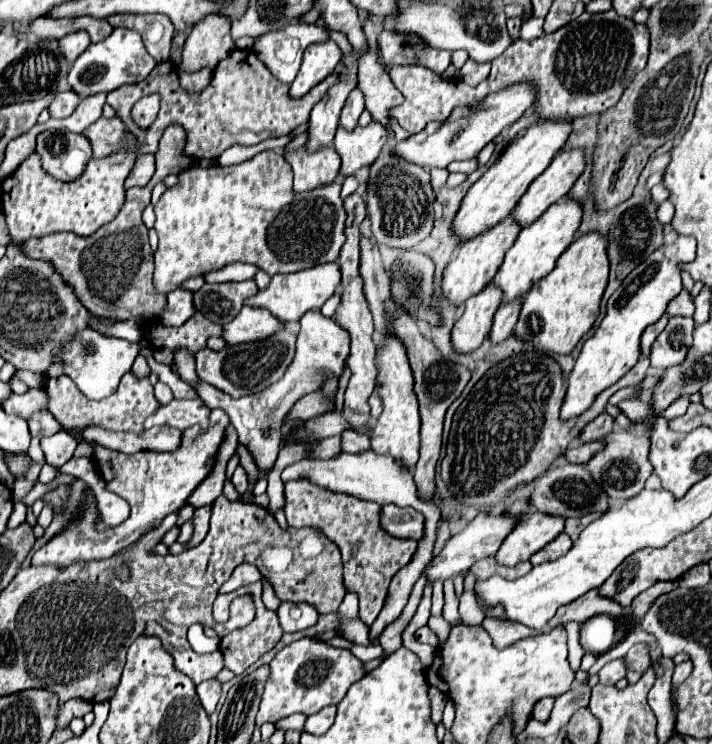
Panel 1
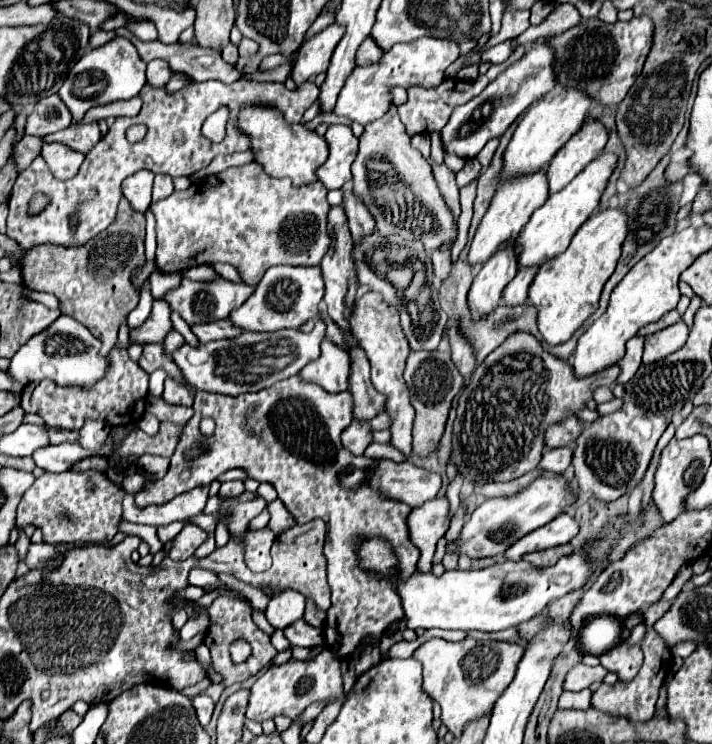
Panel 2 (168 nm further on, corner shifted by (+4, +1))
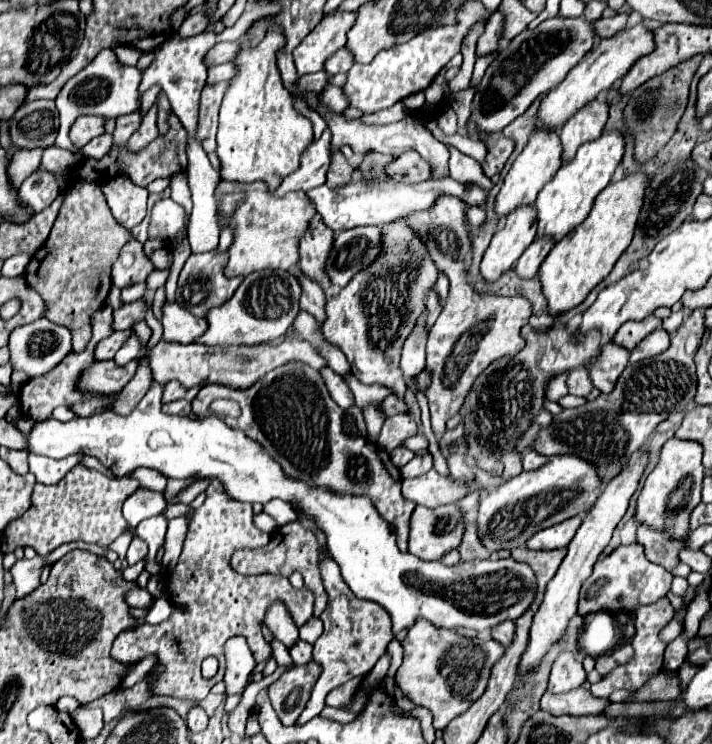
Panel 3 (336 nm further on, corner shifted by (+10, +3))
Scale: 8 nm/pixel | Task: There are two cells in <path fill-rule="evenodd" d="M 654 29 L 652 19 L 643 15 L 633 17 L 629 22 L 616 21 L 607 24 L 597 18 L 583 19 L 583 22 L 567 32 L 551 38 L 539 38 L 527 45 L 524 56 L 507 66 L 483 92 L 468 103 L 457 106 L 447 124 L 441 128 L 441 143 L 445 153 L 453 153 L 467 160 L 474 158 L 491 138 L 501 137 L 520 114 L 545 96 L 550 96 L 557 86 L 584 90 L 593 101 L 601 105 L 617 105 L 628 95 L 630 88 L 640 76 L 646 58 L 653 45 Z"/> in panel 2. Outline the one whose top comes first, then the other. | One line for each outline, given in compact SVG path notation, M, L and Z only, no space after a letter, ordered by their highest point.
M646 15L614 24L607 24L597 17L583 19L567 32L548 38L547 42L555 52L553 67L557 85L584 90L597 104L620 104L642 73L653 45L654 29L652 19Z
M539 38L527 45L522 58L500 72L481 94L453 110L447 124L441 128L441 143L444 145L445 153L456 154L465 160L474 158L488 140L501 137L520 114L555 91L558 86L553 67L555 52L547 39Z

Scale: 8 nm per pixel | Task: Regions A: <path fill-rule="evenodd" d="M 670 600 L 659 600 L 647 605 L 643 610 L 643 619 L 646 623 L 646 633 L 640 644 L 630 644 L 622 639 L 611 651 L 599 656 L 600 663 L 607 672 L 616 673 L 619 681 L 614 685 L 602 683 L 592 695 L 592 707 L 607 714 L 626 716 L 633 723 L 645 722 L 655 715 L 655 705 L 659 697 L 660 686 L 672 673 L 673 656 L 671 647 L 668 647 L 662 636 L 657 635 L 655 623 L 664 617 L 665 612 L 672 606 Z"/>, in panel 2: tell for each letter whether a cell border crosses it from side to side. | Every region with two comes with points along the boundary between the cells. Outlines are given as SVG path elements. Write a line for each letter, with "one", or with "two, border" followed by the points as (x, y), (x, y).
A: two, border (639, 644), (643, 660), (637, 673), (629, 681), (619, 681)

